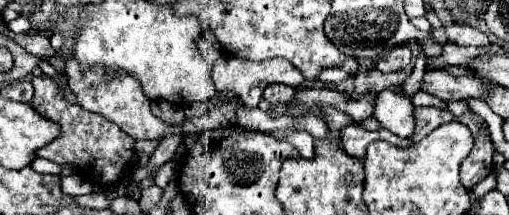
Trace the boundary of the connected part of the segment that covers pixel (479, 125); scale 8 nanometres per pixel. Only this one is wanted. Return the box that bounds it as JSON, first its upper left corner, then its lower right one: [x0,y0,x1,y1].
[459,112,493,190]

